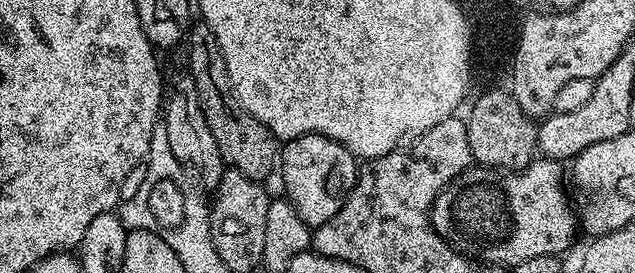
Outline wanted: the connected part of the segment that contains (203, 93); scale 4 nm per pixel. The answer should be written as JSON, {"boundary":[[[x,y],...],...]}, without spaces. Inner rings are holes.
{"boundary":[[[203,23],[196,24],[186,34],[188,61],[192,64],[190,76],[196,85],[202,111],[206,111],[206,123],[210,123],[210,131],[214,131],[218,151],[222,151],[222,159],[227,168],[236,169],[252,181],[267,182],[267,177],[271,173],[273,176],[278,165],[278,138],[258,119],[254,119],[254,115],[250,115],[250,111],[242,107],[242,103],[238,103],[232,93],[226,63],[214,39],[214,31],[210,31],[210,27]]]}

